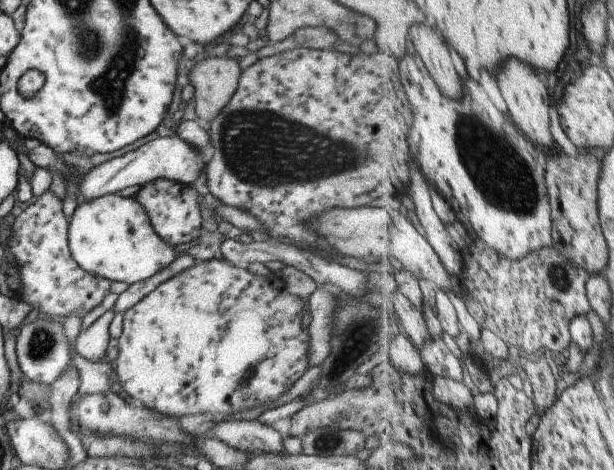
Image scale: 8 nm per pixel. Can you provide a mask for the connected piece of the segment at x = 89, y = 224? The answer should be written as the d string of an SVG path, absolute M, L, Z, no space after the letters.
M104 194L90 202L78 203L70 216L67 237L70 252L82 270L110 282L126 282L129 286L148 280L178 256L176 248L168 246L156 234L146 210L135 196Z

